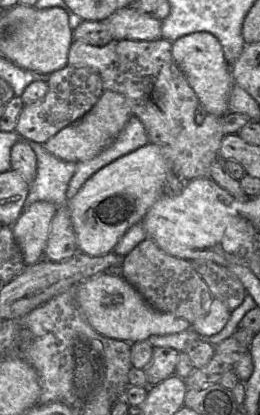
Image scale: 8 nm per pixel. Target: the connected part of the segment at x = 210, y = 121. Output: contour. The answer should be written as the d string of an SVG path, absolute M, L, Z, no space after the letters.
M73 40L68 53L68 64L90 68L97 72L104 91L123 95L133 116L143 124L150 143L157 144L165 153L171 170L184 182L210 177L213 161L223 137L223 116L207 114L201 124L195 122L200 101L172 56L172 42L116 40L103 46L93 46Z

